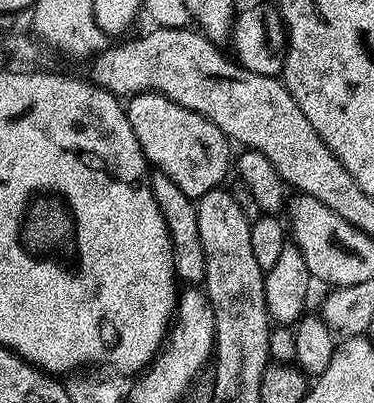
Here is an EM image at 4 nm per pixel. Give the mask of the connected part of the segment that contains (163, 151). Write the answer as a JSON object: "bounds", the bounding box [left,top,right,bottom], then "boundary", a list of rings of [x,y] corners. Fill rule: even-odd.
{"bounds":[124,92,232,200],"boundary":[[[140,92],[129,97],[124,107],[143,156],[157,171],[172,178],[190,200],[201,200],[204,194],[223,183],[226,171],[232,168],[231,145],[227,136],[215,124],[208,122],[208,118],[172,102],[159,92]]]}

